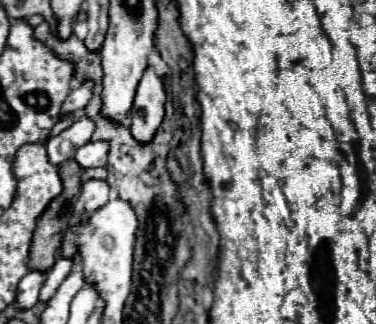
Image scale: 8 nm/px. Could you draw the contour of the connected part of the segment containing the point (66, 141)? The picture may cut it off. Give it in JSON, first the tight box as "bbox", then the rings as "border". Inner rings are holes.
{"bbox":[46,114,94,164],"border":[[[82,114],[70,128],[62,130],[58,136],[48,138],[46,150],[48,150],[48,160],[52,164],[62,164],[70,158],[74,158],[74,152],[90,142],[94,134],[94,120],[90,120],[86,114]]]}

